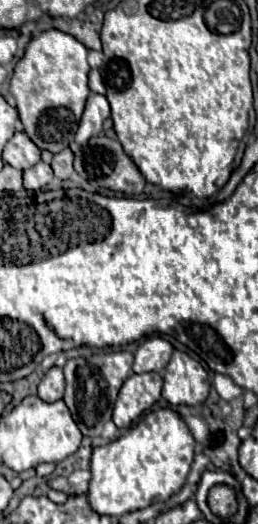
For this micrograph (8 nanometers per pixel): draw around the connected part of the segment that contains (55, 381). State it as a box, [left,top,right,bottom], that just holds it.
[39,366,65,402]

